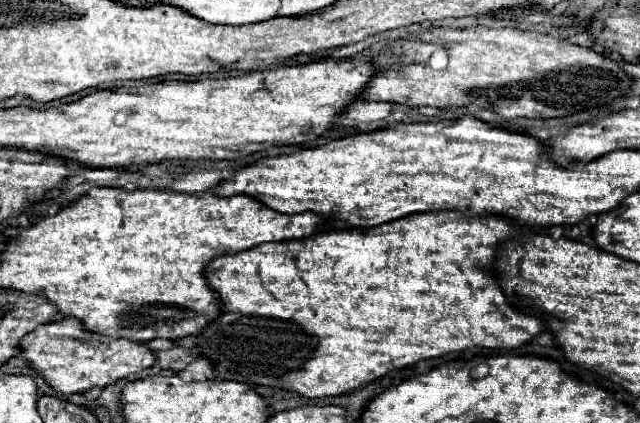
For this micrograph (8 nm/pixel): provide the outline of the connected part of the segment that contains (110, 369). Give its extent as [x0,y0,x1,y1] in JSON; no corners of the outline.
[21,318,157,394]

